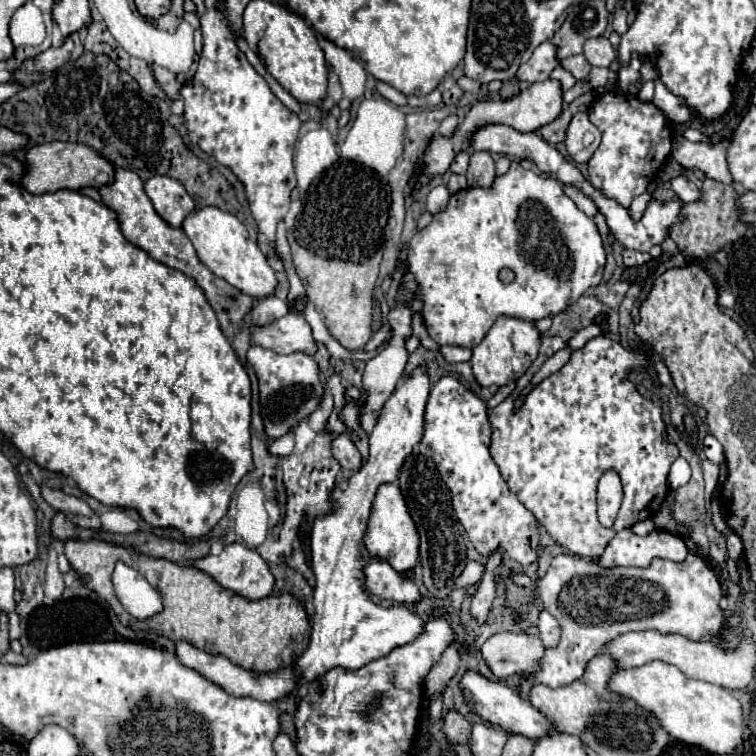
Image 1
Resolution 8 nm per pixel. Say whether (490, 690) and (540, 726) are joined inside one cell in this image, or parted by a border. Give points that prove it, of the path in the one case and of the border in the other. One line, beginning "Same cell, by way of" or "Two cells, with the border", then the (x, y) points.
Same cell, by way of (537, 728)

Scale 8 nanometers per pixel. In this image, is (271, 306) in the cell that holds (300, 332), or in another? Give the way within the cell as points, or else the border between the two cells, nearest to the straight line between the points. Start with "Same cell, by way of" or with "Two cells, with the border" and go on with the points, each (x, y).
Two cells, with the border (250, 326), (270, 325), (271, 322), (277, 321), (279, 318), (285, 317), (291, 310)

